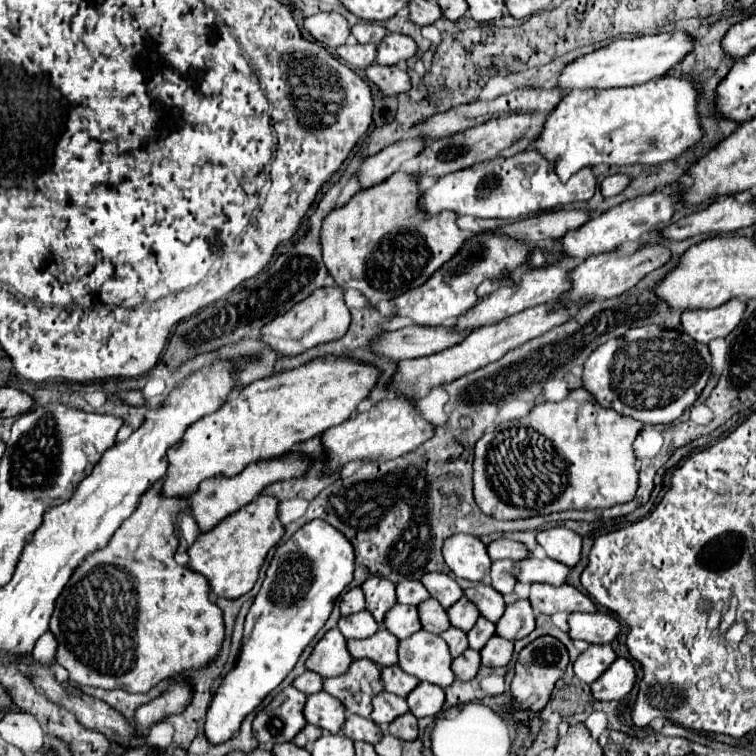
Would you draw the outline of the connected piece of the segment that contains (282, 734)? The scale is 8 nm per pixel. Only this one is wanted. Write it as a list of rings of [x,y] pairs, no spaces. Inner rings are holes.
[[[292,684],[284,688],[274,700],[262,708],[254,722],[254,736],[262,746],[274,746],[280,742],[290,742],[300,728],[306,726],[304,718],[306,694]]]

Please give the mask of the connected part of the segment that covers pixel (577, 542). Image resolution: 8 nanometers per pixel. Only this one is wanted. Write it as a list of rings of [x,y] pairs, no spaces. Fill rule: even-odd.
[[[556,526],[550,530],[538,532],[536,540],[552,560],[558,560],[570,568],[578,564],[580,550],[582,550],[582,538],[574,530]]]

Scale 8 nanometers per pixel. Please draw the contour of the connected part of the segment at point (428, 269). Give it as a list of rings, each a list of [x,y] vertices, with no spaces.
[[[396,172],[388,180],[360,190],[352,200],[332,210],[322,224],[320,242],[324,264],[342,290],[358,290],[374,306],[380,300],[392,300],[404,290],[422,286],[438,268],[452,260],[474,232],[460,230],[454,214],[424,218],[418,212],[418,180]]]

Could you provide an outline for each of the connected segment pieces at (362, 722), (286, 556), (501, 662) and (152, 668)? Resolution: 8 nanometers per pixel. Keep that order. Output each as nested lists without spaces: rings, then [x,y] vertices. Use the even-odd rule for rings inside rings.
[[[348,714],[342,732],[352,740],[364,740],[370,744],[376,744],[382,738],[382,730],[372,718],[360,718],[356,714]]]
[[[324,520],[308,522],[306,526],[296,530],[286,542],[276,546],[276,552],[266,570],[262,588],[258,596],[254,598],[244,622],[244,640],[242,640],[238,662],[224,676],[208,708],[204,732],[210,742],[226,742],[228,738],[232,738],[232,734],[240,728],[240,722],[244,720],[244,716],[250,714],[288,676],[288,672],[298,662],[298,656],[302,654],[302,650],[314,640],[318,630],[324,626],[324,622],[332,614],[336,598],[352,582],[352,578],[354,578],[354,546],[352,542],[348,542],[348,538],[340,530],[336,530]]]
[[[492,636],[488,640],[488,644],[484,646],[484,652],[480,650],[480,656],[484,654],[482,662],[484,666],[506,666],[510,660],[512,660],[512,654],[514,654],[514,642],[512,640],[506,640],[506,638],[498,638],[498,636]]]
[[[162,482],[144,494],[138,510],[122,522],[108,546],[92,552],[80,568],[74,570],[70,582],[56,600],[56,610],[50,620],[50,630],[58,638],[56,662],[68,670],[72,684],[148,692],[156,684],[172,680],[186,670],[206,668],[222,650],[222,610],[210,600],[208,580],[174,560],[178,538],[172,520],[184,508],[186,500],[162,498],[160,484]]]

